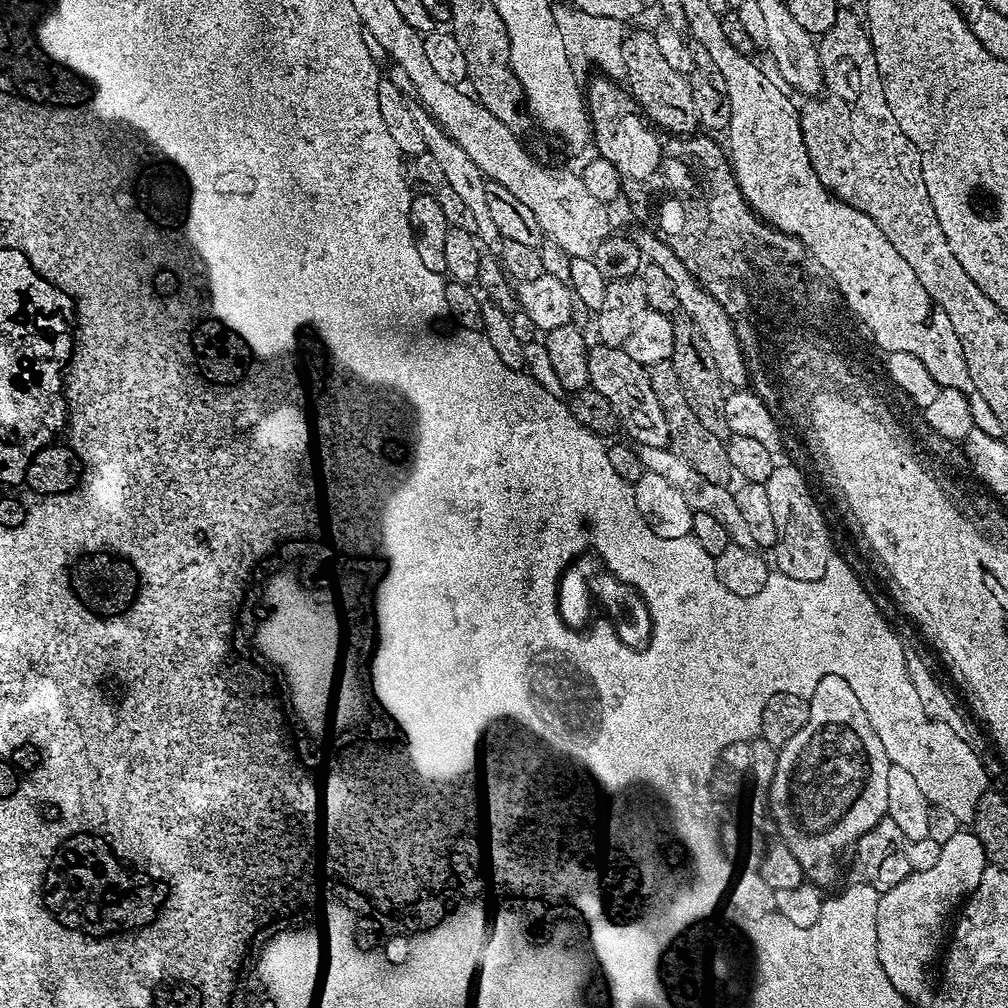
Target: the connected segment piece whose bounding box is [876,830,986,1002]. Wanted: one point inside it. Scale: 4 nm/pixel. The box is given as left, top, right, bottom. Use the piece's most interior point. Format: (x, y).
(910, 917)

